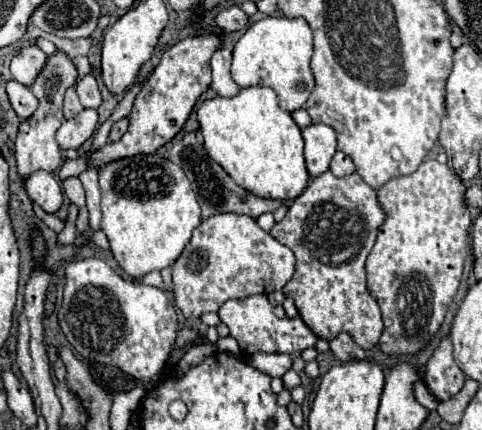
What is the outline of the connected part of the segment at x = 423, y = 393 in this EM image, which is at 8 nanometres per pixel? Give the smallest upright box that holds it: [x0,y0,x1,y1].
[414,382,438,410]

